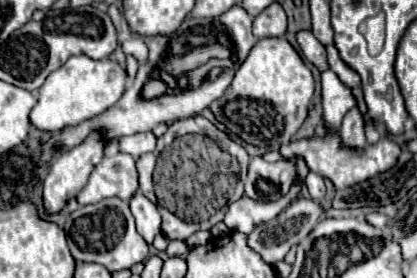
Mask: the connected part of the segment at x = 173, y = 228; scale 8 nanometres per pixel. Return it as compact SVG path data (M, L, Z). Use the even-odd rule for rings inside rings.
M158 204L158 212L162 216L162 232L170 240L188 240L198 230L210 230L216 222L222 221L225 216L224 208L222 208L218 214L214 214L206 222L184 222L178 216L174 216L172 212L168 212L166 208L162 208L160 204Z

